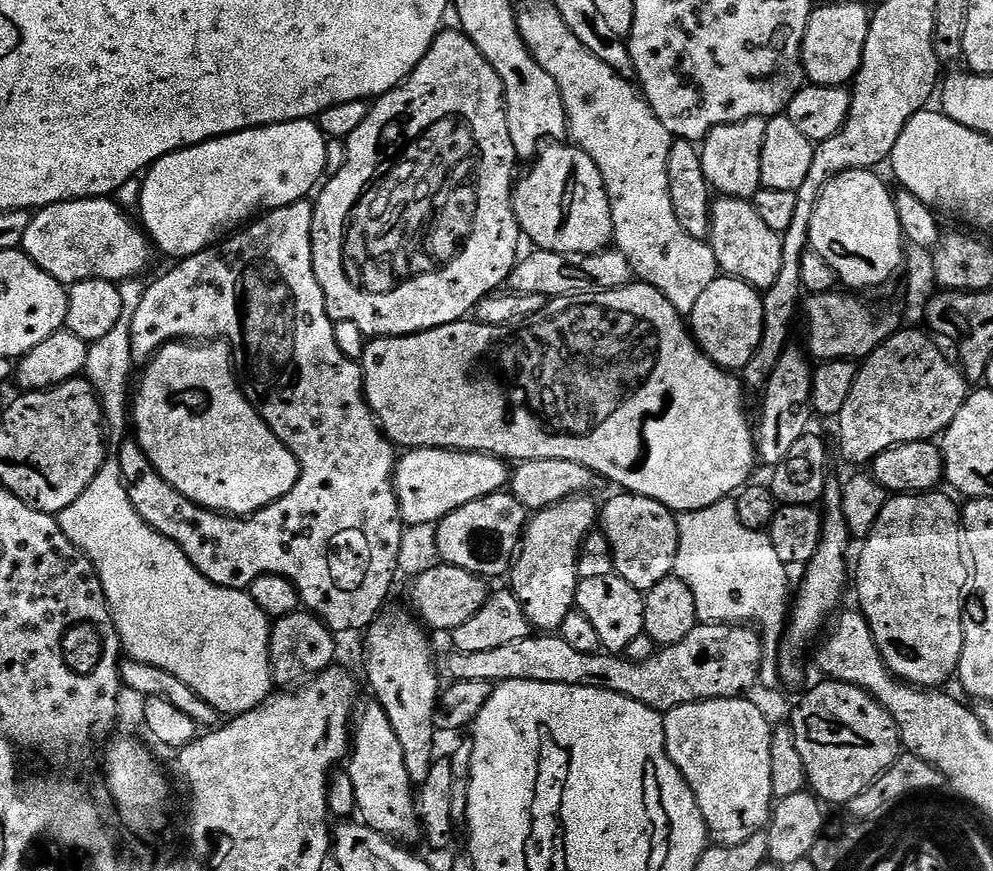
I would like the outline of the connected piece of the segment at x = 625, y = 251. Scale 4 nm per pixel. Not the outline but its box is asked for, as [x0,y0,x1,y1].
[517,2,720,317]

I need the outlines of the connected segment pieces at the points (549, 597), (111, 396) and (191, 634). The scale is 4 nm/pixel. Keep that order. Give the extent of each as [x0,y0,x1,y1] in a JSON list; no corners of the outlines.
[[510,494,598,633],[83,278,146,433],[58,458,274,718]]

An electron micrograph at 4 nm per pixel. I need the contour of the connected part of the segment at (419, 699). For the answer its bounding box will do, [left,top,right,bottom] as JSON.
[364,610,442,786]

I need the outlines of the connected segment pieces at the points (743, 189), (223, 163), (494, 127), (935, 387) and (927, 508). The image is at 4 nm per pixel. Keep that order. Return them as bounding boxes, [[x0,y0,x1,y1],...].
[[700,116,768,200],[138,119,329,258],[312,30,522,338],[840,328,970,466],[854,490,970,690]]

